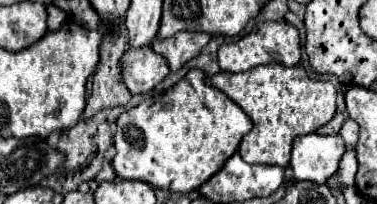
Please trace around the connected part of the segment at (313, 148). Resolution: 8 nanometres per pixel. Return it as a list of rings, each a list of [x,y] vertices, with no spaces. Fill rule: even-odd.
[[[298,135],[292,147],[290,169],[296,181],[326,183],[326,179],[338,169],[340,157],[346,151],[340,135]]]

